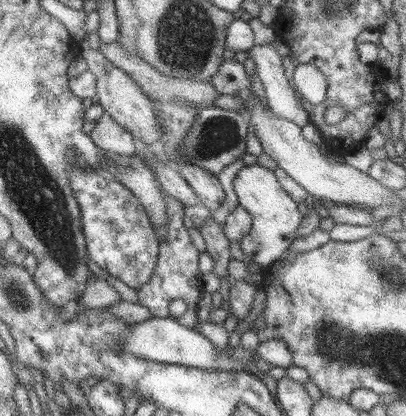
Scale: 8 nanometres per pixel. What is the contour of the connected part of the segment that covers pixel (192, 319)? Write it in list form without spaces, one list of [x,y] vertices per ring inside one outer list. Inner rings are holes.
[[[165,197],[165,215],[167,223],[161,229],[163,239],[157,241],[157,257],[155,267],[147,283],[144,283],[136,291],[136,304],[146,307],[152,316],[168,317],[168,303],[174,299],[182,299],[186,304],[186,310],[178,317],[172,317],[181,327],[197,332],[196,303],[202,291],[202,285],[199,282],[198,251],[193,247],[187,229],[182,224],[183,206],[172,197]]]

